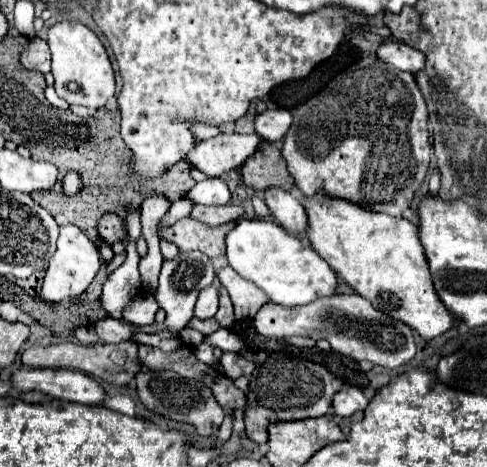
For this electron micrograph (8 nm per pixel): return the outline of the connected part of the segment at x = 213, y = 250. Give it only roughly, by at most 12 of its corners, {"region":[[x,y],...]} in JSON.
{"region":[[191,217],[157,225],[159,239],[179,251],[225,253],[225,235],[235,221],[209,227]]}

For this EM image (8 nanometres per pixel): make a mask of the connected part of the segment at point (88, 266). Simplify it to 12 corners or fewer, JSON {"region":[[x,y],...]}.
{"region":[[63,227],[41,289],[43,299],[79,297],[99,267],[97,247]]}

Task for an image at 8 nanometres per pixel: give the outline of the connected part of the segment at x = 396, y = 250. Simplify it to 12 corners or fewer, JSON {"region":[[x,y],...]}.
{"region":[[327,195],[305,237],[425,341],[457,325],[415,223]]}

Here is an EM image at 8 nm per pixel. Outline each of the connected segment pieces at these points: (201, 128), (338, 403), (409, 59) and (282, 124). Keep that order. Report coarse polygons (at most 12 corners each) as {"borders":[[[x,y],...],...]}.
{"borders":[[[189,121],[197,141],[217,137],[221,129],[215,125]],[[347,387],[333,397],[333,413],[349,417],[365,409],[369,399],[359,387]],[[383,43],[381,61],[409,73],[425,65],[425,55],[405,43]],[[286,108],[257,113],[255,131],[265,141],[279,141],[293,123]]]}

